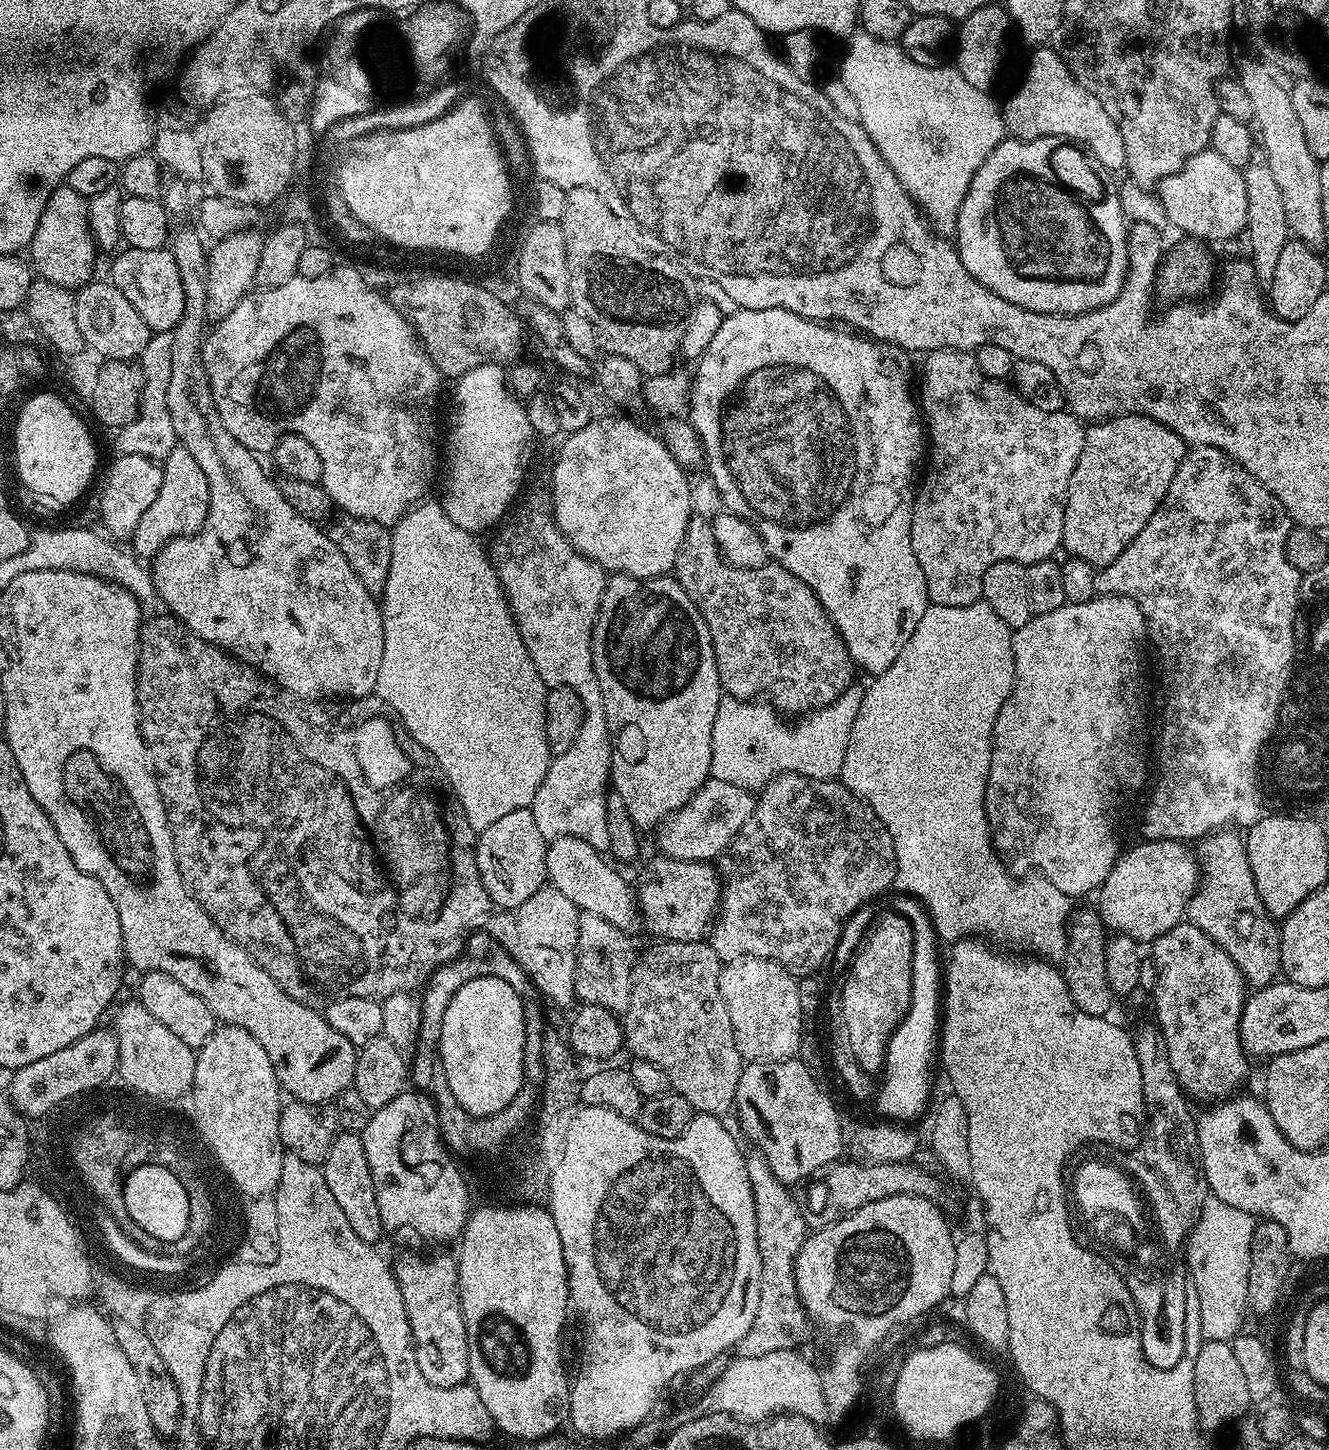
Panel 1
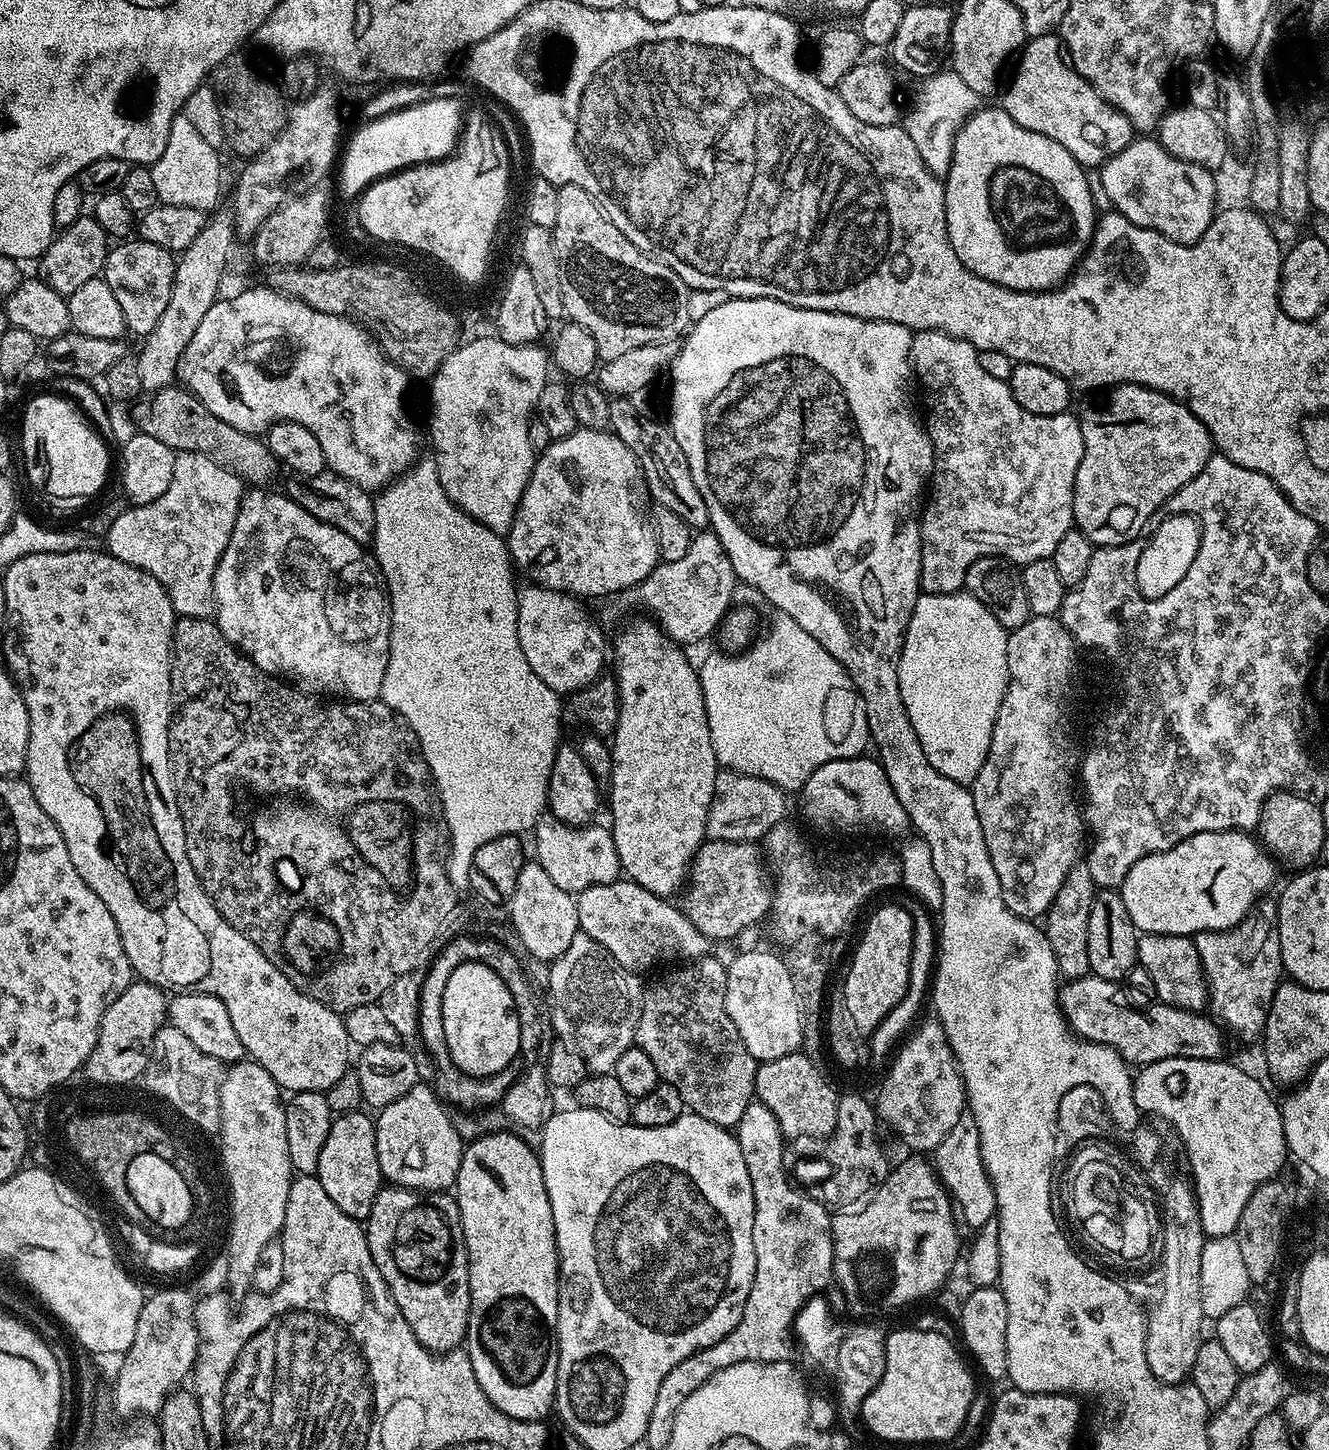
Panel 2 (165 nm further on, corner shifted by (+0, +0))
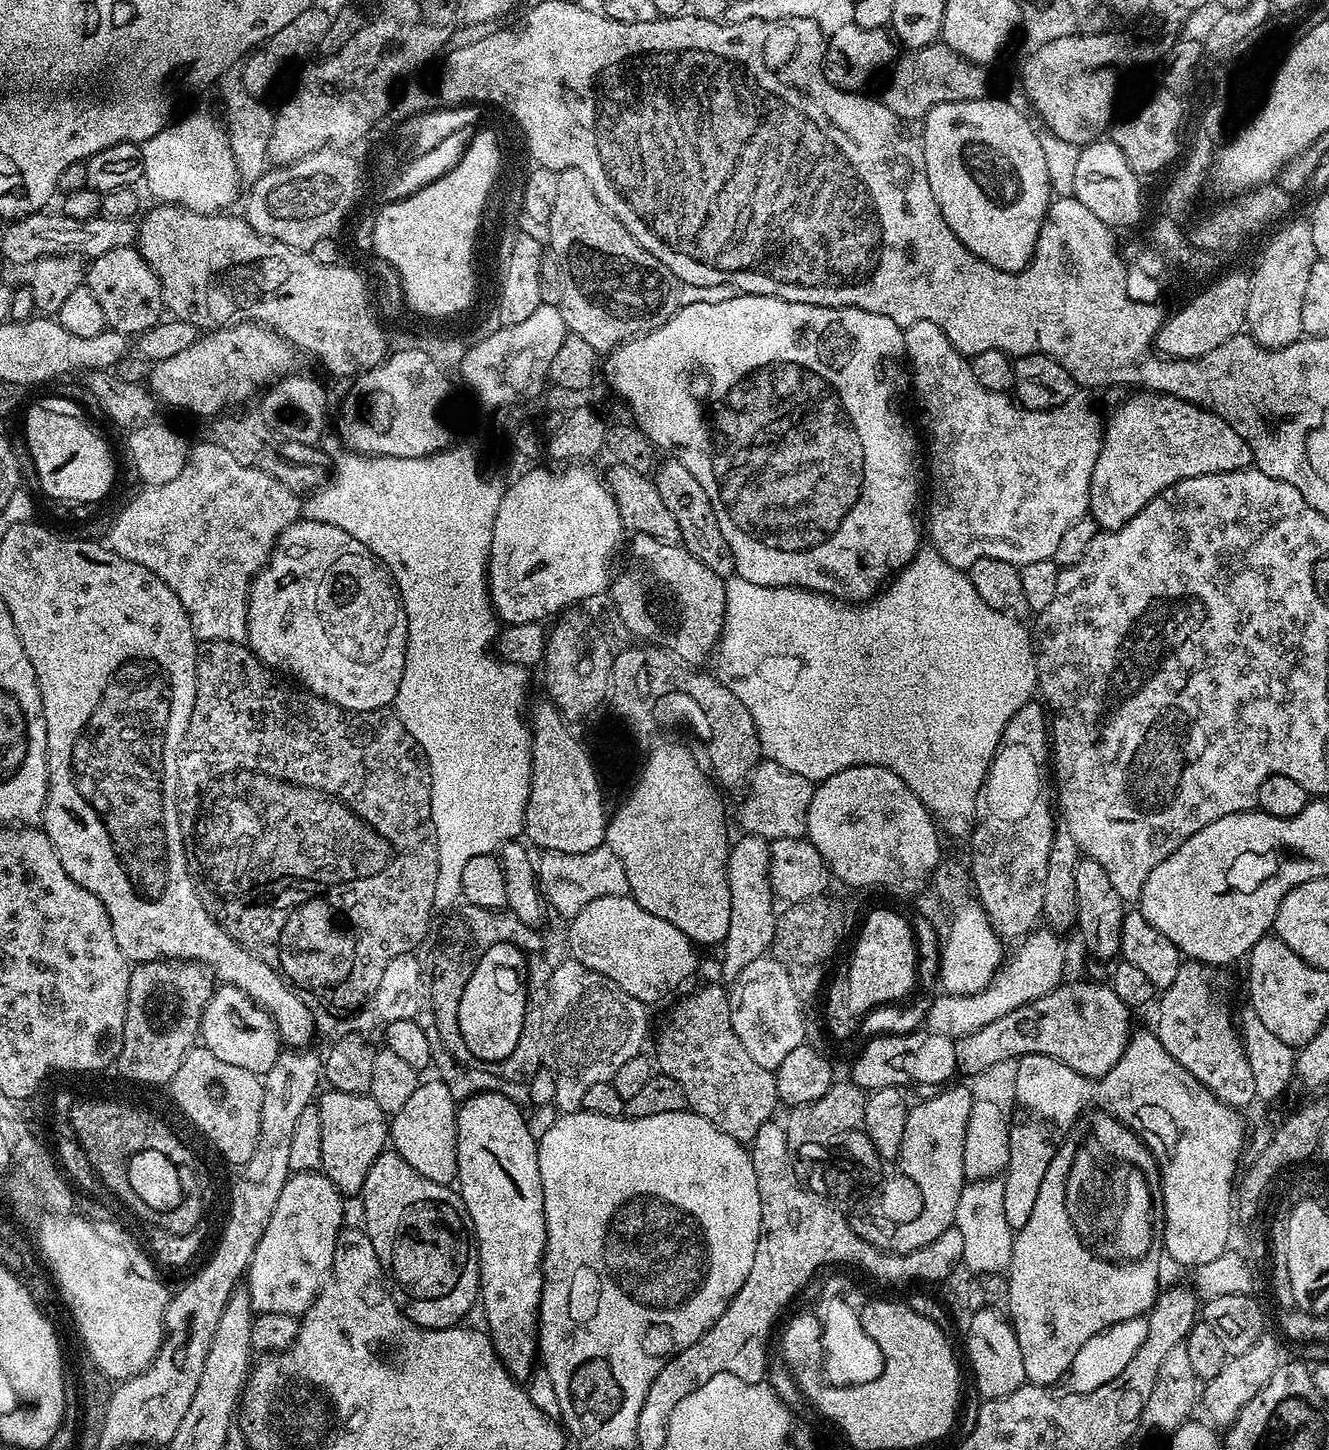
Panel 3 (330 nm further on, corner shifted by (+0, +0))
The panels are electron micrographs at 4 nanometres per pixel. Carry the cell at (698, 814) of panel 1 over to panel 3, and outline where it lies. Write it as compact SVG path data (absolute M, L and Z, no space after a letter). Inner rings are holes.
M764 758L752 769L752 775L746 781L747 788L748 797L740 808L740 824L745 833L762 836L769 842L784 836L798 840L807 833L813 781L802 778L802 774L787 772L773 760Z

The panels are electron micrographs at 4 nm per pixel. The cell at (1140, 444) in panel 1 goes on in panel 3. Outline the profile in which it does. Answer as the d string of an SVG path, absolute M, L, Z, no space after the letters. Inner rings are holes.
M1140 394L1144 396L1132 396L1129 400L1124 400L1112 412L1112 417L1107 417L1104 425L1104 441L1102 442L1102 450L1098 454L1098 462L1094 462L1094 474L1090 478L1090 502L1088 510L1093 520L1101 529L1111 530L1120 528L1126 522L1130 522L1130 518L1134 518L1134 514L1138 514L1143 508L1151 502L1158 494L1162 494L1162 490L1166 490L1170 485L1176 484L1180 480L1186 478L1194 478L1202 474L1218 474L1219 472L1241 472L1244 468L1253 467L1252 451L1250 446L1246 446L1246 438L1242 438L1242 434L1238 434L1238 430L1234 430L1234 426L1230 426L1230 422L1226 422L1218 414L1214 414L1208 408L1201 408L1198 404L1192 404L1189 400L1182 400L1179 396L1166 396L1163 394Z

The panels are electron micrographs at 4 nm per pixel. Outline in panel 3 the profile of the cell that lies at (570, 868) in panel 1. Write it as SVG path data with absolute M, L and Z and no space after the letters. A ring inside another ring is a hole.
M631 895L594 898L590 906L582 906L582 910L571 917L569 924L572 925L567 925L566 931L571 959L580 961L590 970L601 972L606 978L622 986L626 994L641 1000L645 1006L652 1006L655 1000L674 991L683 980L690 979L696 972L697 949L692 941L688 940L686 934L682 934L682 930L670 926L670 922L650 914L650 910L642 910L642 906L638 906Z

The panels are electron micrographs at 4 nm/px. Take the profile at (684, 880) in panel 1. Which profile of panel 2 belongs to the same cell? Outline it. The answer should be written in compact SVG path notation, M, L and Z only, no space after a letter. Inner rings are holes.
M705 839L688 870L682 910L709 942L732 940L769 915L773 895L765 857L755 843Z

